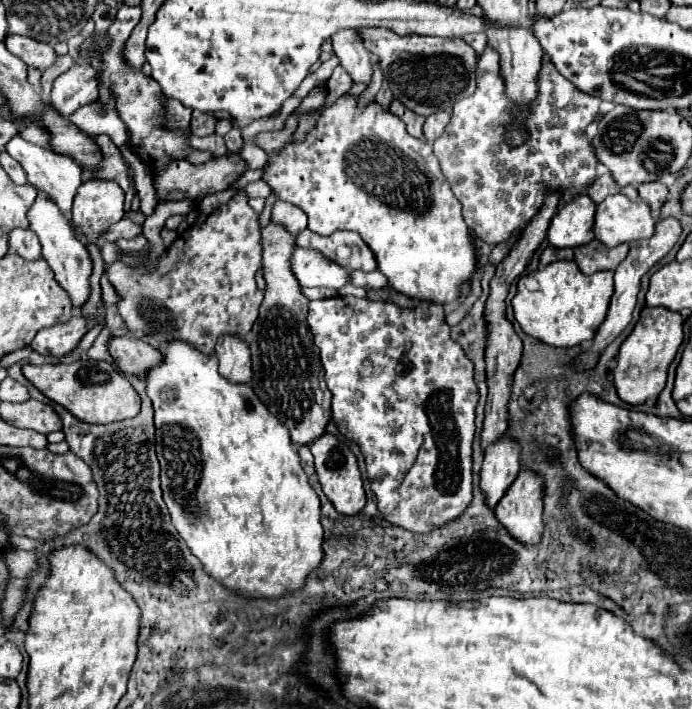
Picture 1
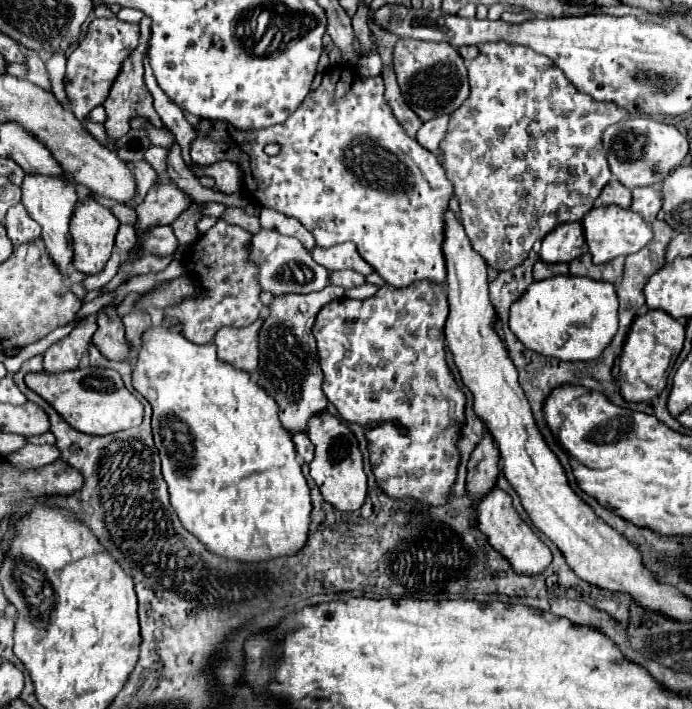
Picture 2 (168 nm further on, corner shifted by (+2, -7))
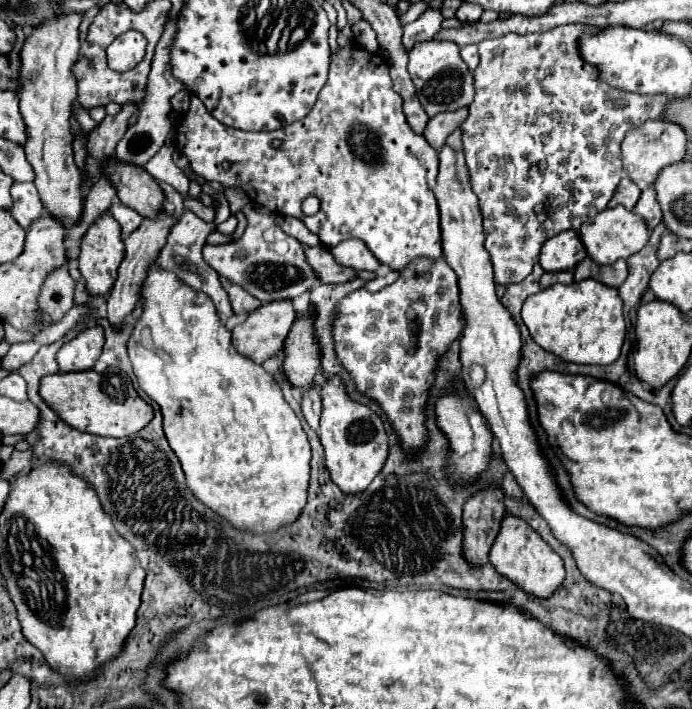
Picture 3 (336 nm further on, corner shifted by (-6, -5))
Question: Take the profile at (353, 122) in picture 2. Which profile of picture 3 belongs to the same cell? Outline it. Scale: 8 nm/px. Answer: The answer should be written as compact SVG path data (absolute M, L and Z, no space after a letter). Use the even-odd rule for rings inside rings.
M351 44L347 48L339 48L339 52L333 56L331 60L331 70L329 70L329 80L327 84L321 88L319 96L317 96L317 102L315 106L311 108L311 112L299 120L299 122L293 122L285 128L279 128L279 130L273 130L273 132L243 132L243 130L237 130L237 128L231 128L231 126L225 126L221 122L217 122L211 114L205 112L205 106L199 98L191 96L191 108L187 114L181 114L179 122L177 122L177 128L175 128L175 140L177 140L177 148L189 158L189 164L193 168L195 174L203 176L207 182L219 182L223 186L237 186L241 188L249 198L251 202L259 204L259 206L265 206L267 210L275 212L275 214L287 214L287 216L295 216L299 218L299 208L303 204L303 200L307 196L317 196L321 200L321 208L317 214L313 216L301 216L301 220L305 222L305 226L317 234L321 238L321 244L327 246L327 248L333 248L337 246L341 240L347 240L357 236L359 240L363 240L367 244L367 248L373 252L373 256L389 266L391 270L395 272L401 272L403 268L407 268L413 260L417 258L431 258L431 260L437 260L443 256L443 250L441 250L441 230L439 230L439 206L437 206L437 198L433 194L431 188L437 186L437 174L439 174L439 154L435 152L433 146L429 146L429 142L425 142L423 136L415 134L407 120L405 120L405 114L401 110L401 96L397 92L393 92L391 88L391 76L389 76L389 66L385 62L385 58L381 58L379 54L371 54L367 50L361 50L357 44ZM275 138L281 138L283 144L281 148L273 148L271 142Z

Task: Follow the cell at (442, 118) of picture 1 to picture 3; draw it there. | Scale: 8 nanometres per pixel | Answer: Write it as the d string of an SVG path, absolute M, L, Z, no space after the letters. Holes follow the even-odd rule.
M457 110L457 112L441 112L437 116L433 116L423 132L423 136L427 138L427 142L437 150L441 152L443 146L445 146L445 140L447 136L457 130L467 118L467 110Z

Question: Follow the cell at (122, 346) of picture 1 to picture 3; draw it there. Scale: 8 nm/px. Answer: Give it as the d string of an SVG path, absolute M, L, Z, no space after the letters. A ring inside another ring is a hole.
M163 210L157 218L143 218L141 226L125 240L125 258L123 258L123 262L119 266L117 280L115 280L115 284L111 288L111 296L107 300L107 320L109 320L111 326L115 326L115 328L123 326L125 324L125 318L137 306L139 296L141 296L141 286L143 286L143 282L147 278L147 272L149 272L151 264L157 260L161 248L165 246L171 226L173 226L173 216L169 216Z

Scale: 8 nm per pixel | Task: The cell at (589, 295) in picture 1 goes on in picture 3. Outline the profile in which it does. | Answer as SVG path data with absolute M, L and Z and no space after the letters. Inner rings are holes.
M593 278L573 284L553 284L523 304L521 318L531 332L531 338L561 360L575 364L607 366L619 358L625 340L623 300L617 288L605 286Z

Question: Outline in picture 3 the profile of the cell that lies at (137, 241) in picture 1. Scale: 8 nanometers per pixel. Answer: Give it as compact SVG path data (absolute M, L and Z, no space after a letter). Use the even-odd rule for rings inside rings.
M113 202L111 208L109 208L109 212L111 212L111 216L121 224L121 234L123 234L123 238L127 238L127 236L141 224L141 220L143 220L141 214L137 214L135 210L131 210L131 208L127 208L127 206L119 204L119 202Z

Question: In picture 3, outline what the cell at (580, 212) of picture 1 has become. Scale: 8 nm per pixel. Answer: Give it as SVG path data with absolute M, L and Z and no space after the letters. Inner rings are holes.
M569 230L545 242L539 256L539 264L545 272L561 272L561 270L573 270L583 258L587 258L583 242L577 232Z

